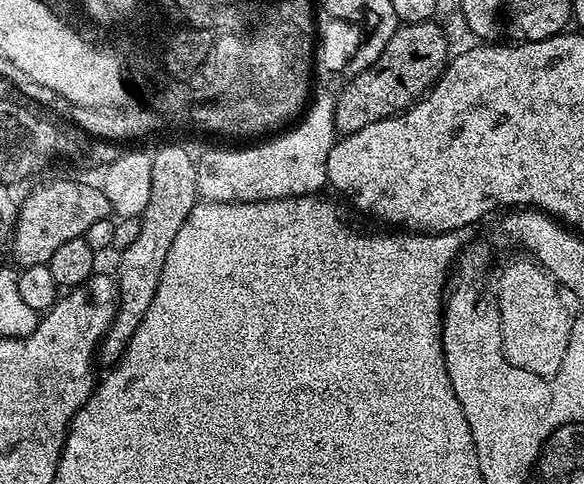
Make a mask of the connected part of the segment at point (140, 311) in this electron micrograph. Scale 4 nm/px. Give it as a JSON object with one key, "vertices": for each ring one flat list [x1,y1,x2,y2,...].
{"vertices":[[164,147,152,158,151,193,148,205,141,214,138,238,119,254,120,263,116,272,118,302,116,315,108,331,98,344,98,363,104,369,115,368,120,362,132,334,141,324,157,291,161,280,166,254,170,251,174,237,178,235,186,217,193,211,200,195,199,168,197,162,182,147]]}

